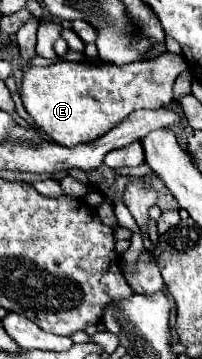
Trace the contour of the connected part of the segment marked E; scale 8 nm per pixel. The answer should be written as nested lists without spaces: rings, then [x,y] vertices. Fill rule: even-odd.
[[[164,52],[154,60],[142,60],[124,66],[106,62],[58,60],[50,66],[30,66],[24,72],[20,96],[32,120],[54,142],[72,148],[104,136],[134,110],[164,108],[172,104],[174,80],[186,68],[186,60],[170,52]]]

